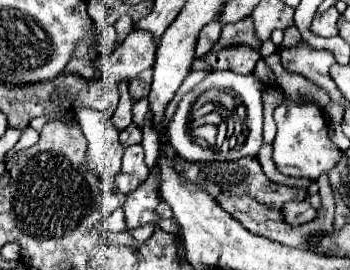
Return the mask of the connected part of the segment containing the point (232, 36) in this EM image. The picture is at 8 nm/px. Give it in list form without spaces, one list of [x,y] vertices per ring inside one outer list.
[[[250,16],[234,22],[234,24],[224,24],[220,40],[222,44],[250,44],[252,48],[260,50],[262,42],[258,40],[256,32],[254,32],[254,20]]]

